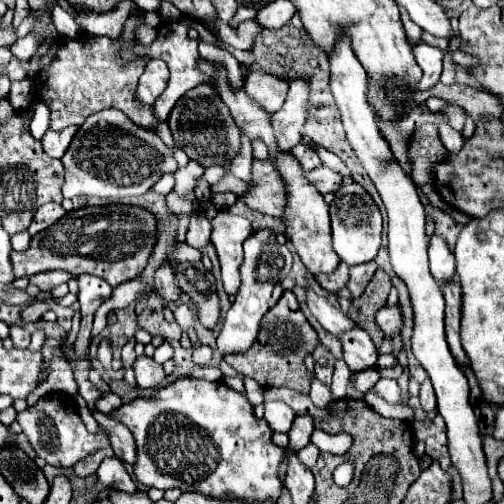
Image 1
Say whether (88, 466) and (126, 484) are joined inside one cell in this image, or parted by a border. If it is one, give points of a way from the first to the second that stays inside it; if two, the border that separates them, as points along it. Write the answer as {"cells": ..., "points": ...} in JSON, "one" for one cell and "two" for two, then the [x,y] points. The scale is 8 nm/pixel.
{"cells":"two","points":[[94,476],[96,474],[96,471],[98,470],[98,467],[100,467],[100,463],[102,463],[102,461],[104,461],[106,457],[116,457]]}

